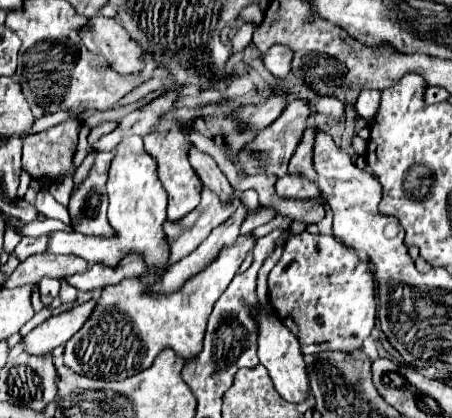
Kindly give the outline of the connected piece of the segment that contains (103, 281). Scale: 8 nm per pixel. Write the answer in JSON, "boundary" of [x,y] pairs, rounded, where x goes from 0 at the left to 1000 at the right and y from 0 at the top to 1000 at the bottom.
{"boundary":[[[210,632],[201,646],[192,646],[188,656],[157,656],[157,660],[144,660],[148,679],[170,689],[170,694],[184,694],[184,699],[201,699],[201,694],[219,694],[237,679],[259,679],[268,665],[277,665],[277,651],[268,646],[250,646],[250,641],[237,641],[232,632]]]}

